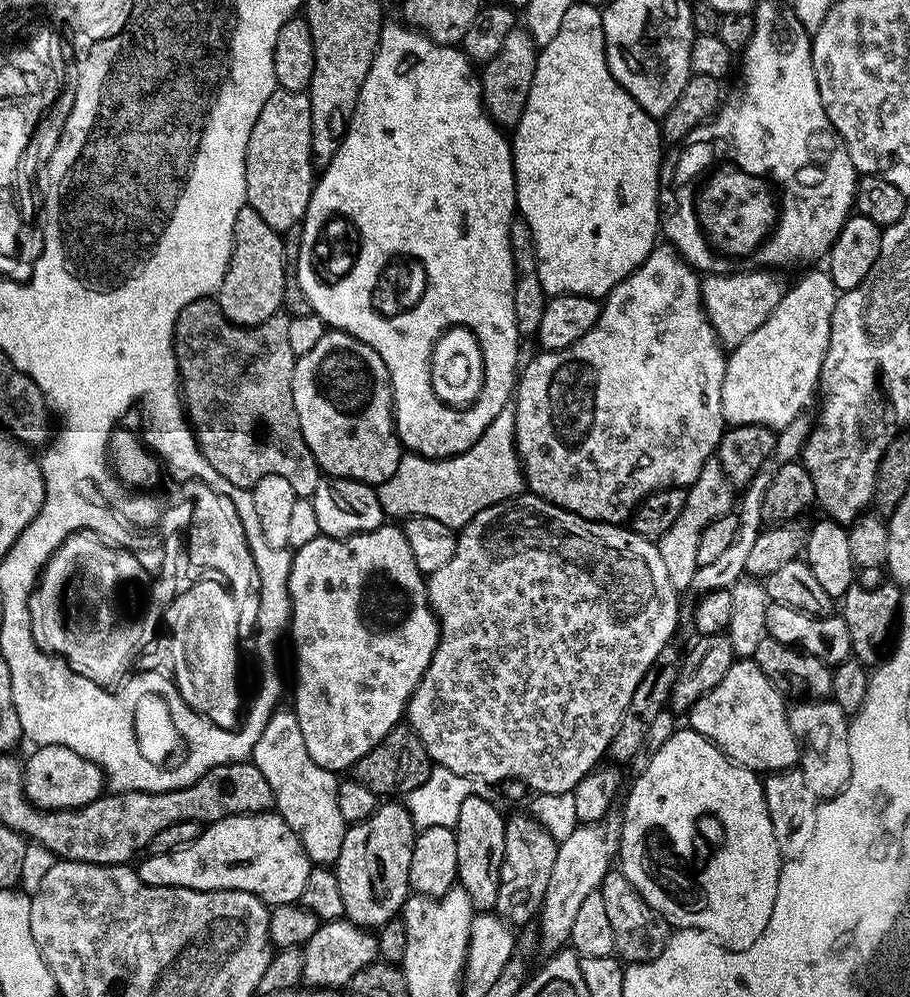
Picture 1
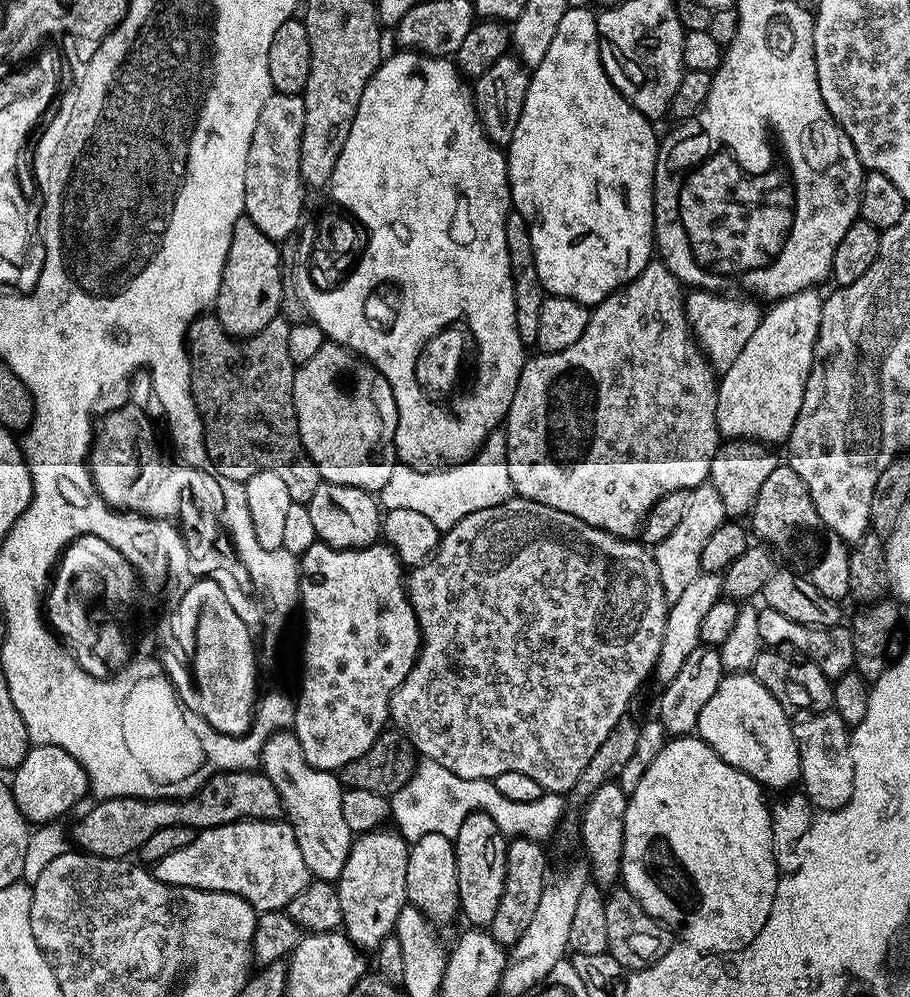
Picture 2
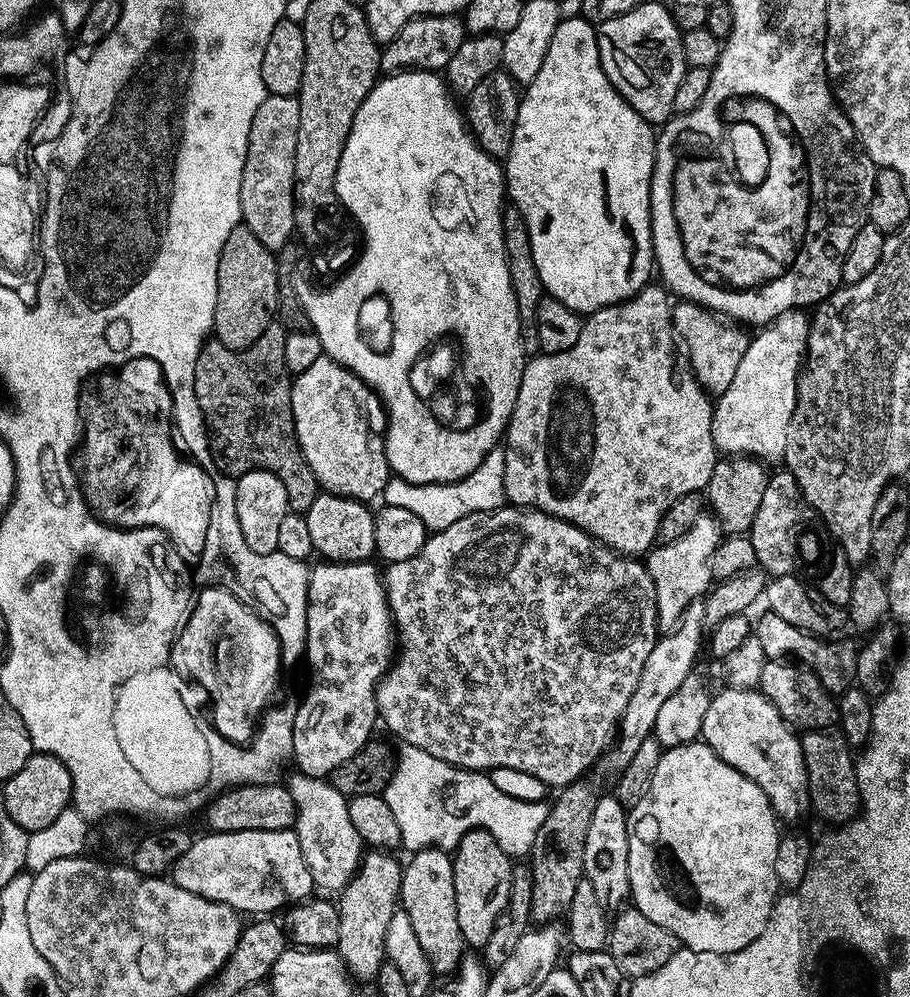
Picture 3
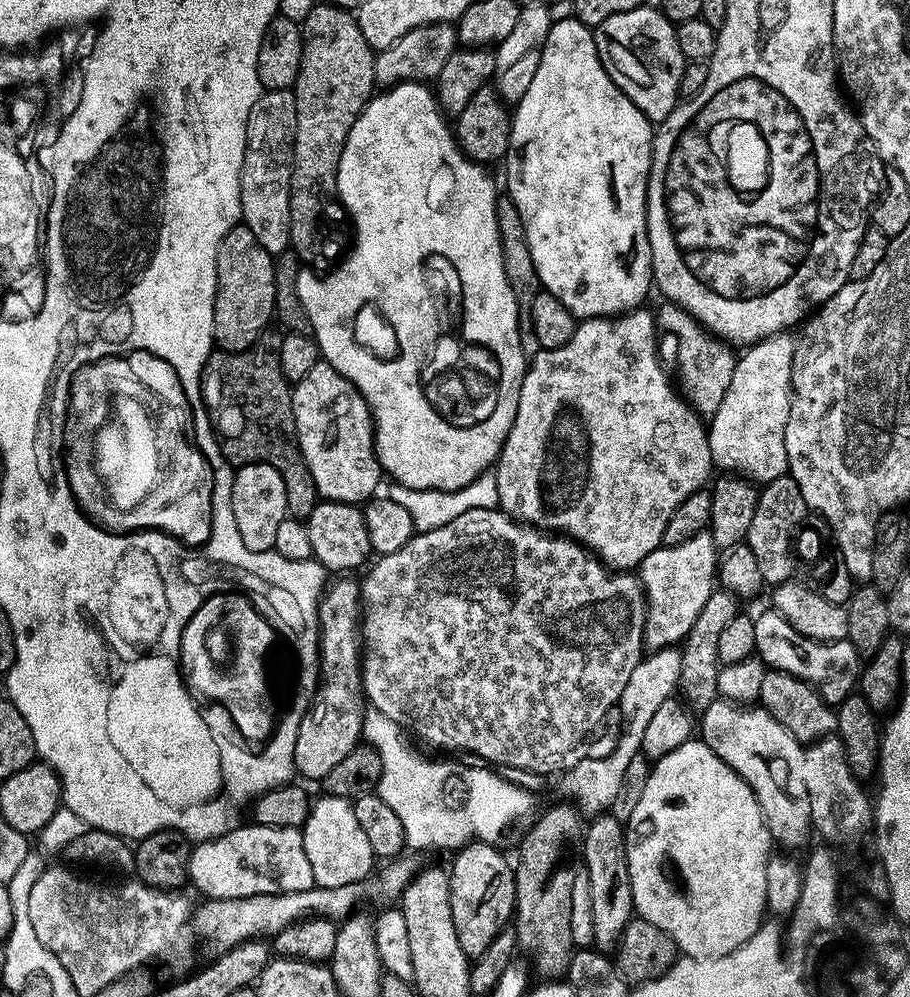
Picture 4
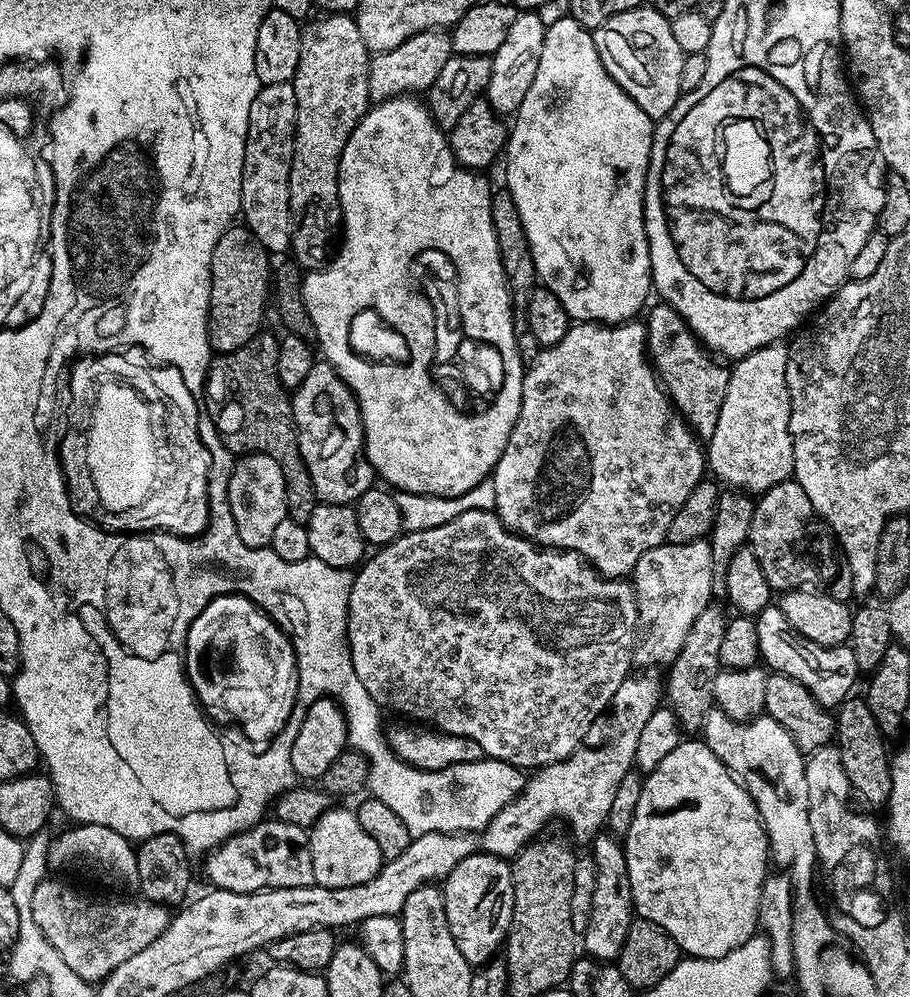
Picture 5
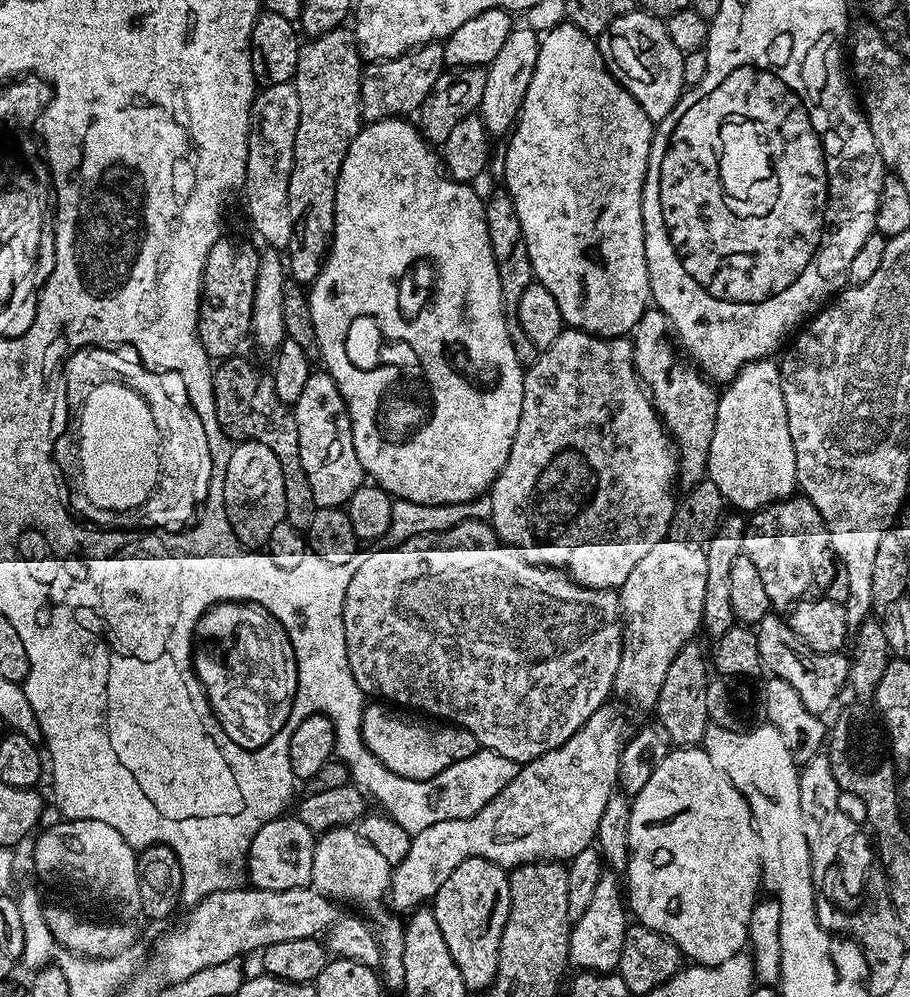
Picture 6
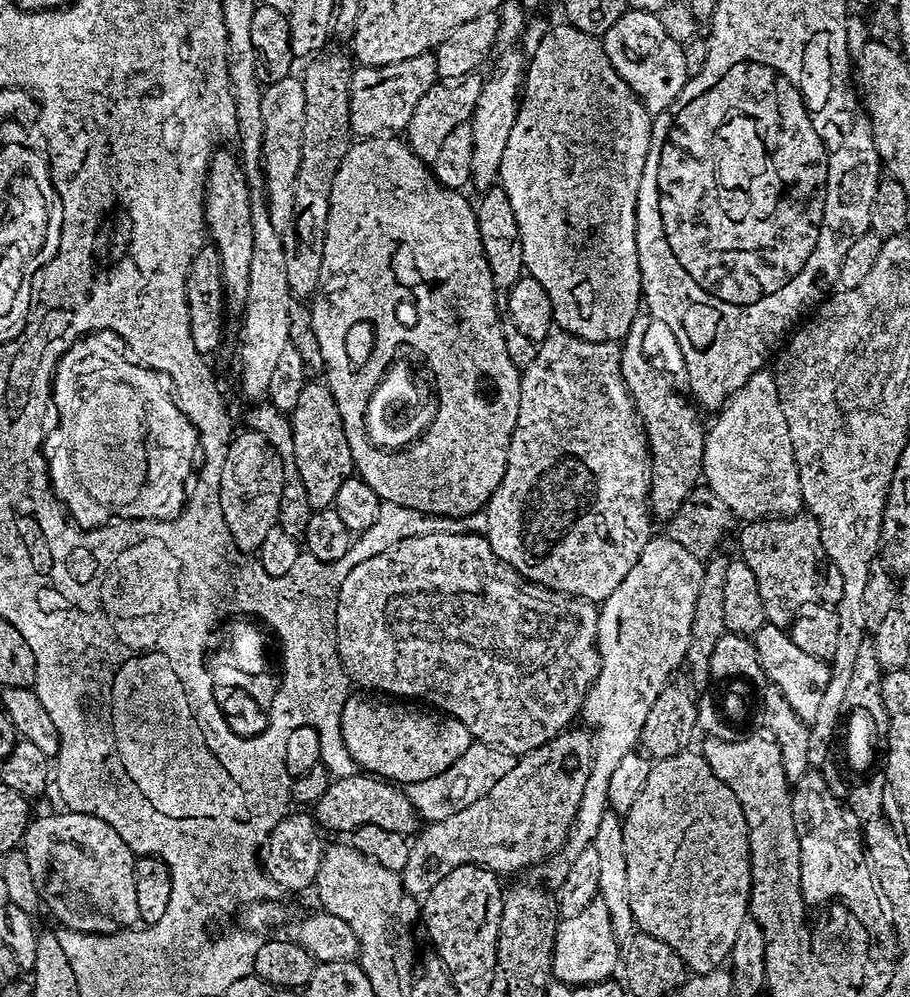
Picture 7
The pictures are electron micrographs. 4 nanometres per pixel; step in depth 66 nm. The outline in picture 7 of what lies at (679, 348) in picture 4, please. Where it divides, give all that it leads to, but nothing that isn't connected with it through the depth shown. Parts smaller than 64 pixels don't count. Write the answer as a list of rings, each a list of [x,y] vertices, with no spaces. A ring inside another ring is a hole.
[[[638,314],[624,335],[620,349],[620,369],[626,390],[644,425],[644,439],[651,458],[648,507],[657,521],[666,522],[678,514],[682,502],[701,483],[704,474],[704,437],[706,424],[700,421],[701,409],[691,399],[683,400],[672,384],[648,361],[644,339],[648,336],[647,315]]]

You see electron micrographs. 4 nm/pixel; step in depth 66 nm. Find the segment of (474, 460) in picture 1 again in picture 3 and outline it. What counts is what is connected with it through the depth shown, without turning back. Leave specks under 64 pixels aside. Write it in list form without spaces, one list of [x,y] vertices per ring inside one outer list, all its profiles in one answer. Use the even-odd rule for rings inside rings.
[[[500,446],[491,448],[484,461],[461,480],[449,484],[411,484],[399,478],[392,478],[385,486],[382,496],[385,501],[406,506],[414,514],[418,514],[425,528],[432,532],[440,532],[446,526],[458,522],[458,518],[466,518],[466,514],[471,512],[505,507],[504,449]]]

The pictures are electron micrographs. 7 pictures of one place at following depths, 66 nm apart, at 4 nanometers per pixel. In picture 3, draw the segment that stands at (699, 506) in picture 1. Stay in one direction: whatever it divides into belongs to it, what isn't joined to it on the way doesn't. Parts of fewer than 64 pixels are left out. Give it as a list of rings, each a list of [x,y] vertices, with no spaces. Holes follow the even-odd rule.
[[[702,514],[696,520],[696,524],[690,526],[686,534],[682,534],[682,538],[669,544],[656,544],[647,553],[648,573],[654,582],[656,595],[656,618],[661,629],[671,629],[688,604],[701,599],[709,591],[713,583],[710,554],[714,554],[721,539],[722,531],[716,517]]]

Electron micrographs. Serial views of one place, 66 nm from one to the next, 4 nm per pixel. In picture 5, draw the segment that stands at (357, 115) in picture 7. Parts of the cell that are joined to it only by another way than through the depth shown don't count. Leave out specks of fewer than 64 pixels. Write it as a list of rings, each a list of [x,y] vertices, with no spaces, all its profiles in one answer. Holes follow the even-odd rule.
[[[429,30],[423,33],[422,39],[413,38],[402,46],[394,46],[394,50],[375,53],[368,62],[369,101],[388,101],[416,94],[412,92],[427,93],[442,66],[446,66],[453,55],[451,35],[444,30]]]

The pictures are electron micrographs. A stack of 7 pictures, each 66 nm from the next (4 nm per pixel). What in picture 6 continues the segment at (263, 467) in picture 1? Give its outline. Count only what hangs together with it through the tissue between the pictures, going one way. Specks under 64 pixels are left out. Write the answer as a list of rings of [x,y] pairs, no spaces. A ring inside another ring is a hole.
[[[244,354],[228,357],[219,361],[212,373],[212,389],[216,403],[216,417],[220,428],[229,438],[251,438],[270,446],[282,466],[284,489],[286,490],[286,514],[290,526],[307,530],[314,522],[317,507],[314,494],[310,491],[310,478],[302,470],[300,447],[298,446],[298,426],[293,409],[283,404],[272,385],[272,377],[267,371],[259,372]]]

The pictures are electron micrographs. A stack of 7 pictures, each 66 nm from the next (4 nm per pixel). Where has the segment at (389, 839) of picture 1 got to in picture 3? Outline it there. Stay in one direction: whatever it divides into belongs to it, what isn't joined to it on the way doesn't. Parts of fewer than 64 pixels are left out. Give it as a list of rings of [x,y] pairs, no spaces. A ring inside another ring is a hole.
[[[388,850],[365,851],[351,882],[345,884],[339,893],[340,925],[335,947],[357,981],[375,981],[378,970],[386,962],[386,926],[390,926],[390,918],[398,911],[402,871],[401,861],[396,861],[392,856],[395,855]]]

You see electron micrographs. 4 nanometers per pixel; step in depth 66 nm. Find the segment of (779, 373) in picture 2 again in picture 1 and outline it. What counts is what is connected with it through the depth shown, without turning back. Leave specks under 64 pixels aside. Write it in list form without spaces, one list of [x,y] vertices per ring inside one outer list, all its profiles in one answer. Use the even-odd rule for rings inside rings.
[[[827,271],[806,273],[793,288],[791,285],[785,291],[774,314],[770,314],[770,318],[766,318],[766,322],[762,322],[762,326],[758,326],[758,330],[754,330],[754,334],[750,334],[750,338],[742,342],[742,346],[731,349],[722,382],[722,414],[725,425],[757,424],[781,430],[802,415],[804,407],[811,402],[812,395],[815,397],[818,392],[822,362],[826,358],[830,342],[830,322],[837,295],[834,282]]]

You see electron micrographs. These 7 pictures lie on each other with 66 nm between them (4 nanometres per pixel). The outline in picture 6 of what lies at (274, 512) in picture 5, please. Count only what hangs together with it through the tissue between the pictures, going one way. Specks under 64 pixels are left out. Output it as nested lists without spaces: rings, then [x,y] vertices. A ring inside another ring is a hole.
[[[251,438],[237,444],[240,445],[232,448],[230,458],[226,462],[224,505],[238,542],[243,544],[245,549],[260,550],[267,545],[274,526],[285,520],[284,475],[282,466],[270,446],[262,446],[262,442]]]

